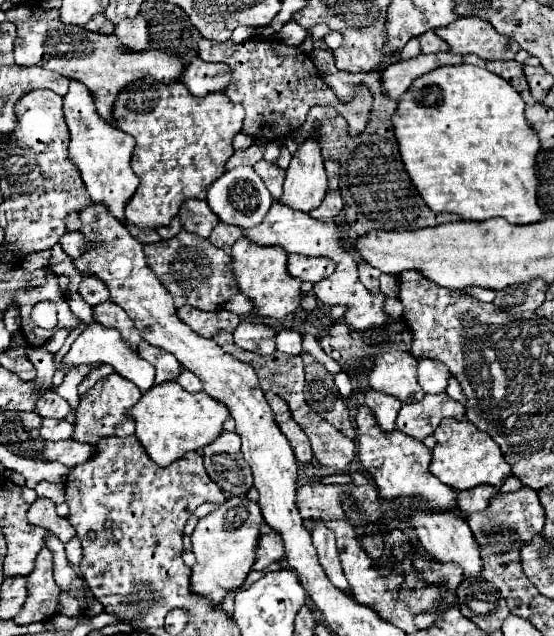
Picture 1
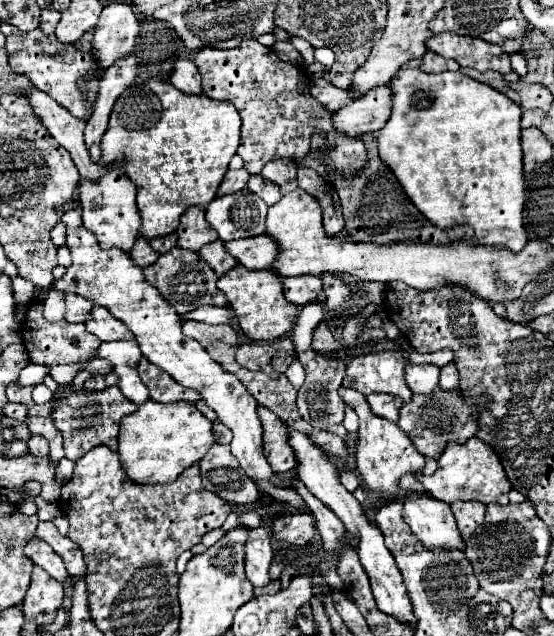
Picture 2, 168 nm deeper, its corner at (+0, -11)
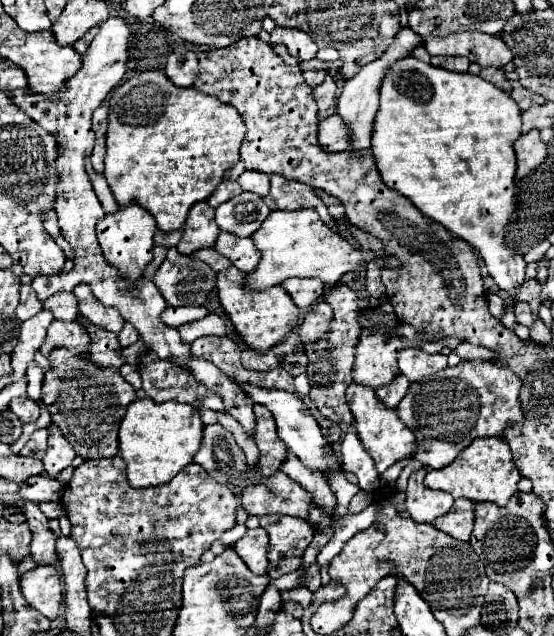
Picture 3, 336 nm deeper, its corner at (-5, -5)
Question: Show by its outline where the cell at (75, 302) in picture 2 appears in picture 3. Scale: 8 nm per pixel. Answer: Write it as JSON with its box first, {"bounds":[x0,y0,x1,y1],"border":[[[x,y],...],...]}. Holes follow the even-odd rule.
{"bounds":[43,292,79,320],"border":[[[61,292],[43,302],[43,308],[51,310],[57,320],[77,320],[79,318],[79,302],[73,292]]]}

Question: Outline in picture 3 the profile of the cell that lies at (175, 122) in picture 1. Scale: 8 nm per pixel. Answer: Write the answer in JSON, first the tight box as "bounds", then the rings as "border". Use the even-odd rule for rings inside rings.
{"bounds":[105,70,245,232],"border":[[[157,70],[141,72],[125,84],[119,84],[111,92],[111,114],[125,116],[109,116],[107,128],[107,156],[105,156],[105,178],[113,190],[117,204],[127,204],[135,200],[139,206],[149,210],[161,232],[179,230],[185,224],[189,208],[195,202],[203,202],[209,194],[219,186],[225,172],[239,160],[239,148],[245,136],[245,122],[241,114],[219,102],[215,96],[197,92],[195,88],[179,88],[165,74]]]}

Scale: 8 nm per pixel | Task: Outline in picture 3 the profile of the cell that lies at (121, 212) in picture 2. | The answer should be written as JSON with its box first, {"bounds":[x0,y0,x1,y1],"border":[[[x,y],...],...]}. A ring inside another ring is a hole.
{"bounds":[97,202,155,282],"border":[[[137,202],[119,206],[115,214],[105,214],[105,218],[97,222],[97,238],[105,260],[115,268],[119,268],[119,272],[129,282],[135,282],[143,274],[147,262],[151,262],[153,258],[153,234],[155,234],[155,218]]]}

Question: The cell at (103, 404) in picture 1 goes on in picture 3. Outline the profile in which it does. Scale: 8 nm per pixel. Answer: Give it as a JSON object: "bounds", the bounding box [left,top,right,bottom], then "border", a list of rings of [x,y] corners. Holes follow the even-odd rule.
{"bounds":[43,350,137,458],"border":[[[53,350],[51,370],[43,380],[43,404],[49,408],[53,422],[71,442],[81,458],[111,458],[119,452],[119,424],[131,402],[137,400],[135,388],[123,380],[119,370],[101,370],[91,360],[77,358],[69,350]]]}

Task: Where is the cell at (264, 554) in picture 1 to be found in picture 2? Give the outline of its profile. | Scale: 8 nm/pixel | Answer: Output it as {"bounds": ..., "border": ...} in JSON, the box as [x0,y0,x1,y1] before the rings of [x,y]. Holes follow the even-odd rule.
{"bounds":[244,528,274,586],"border":[[[254,528],[248,532],[246,548],[244,548],[244,560],[246,560],[246,576],[254,586],[266,586],[270,582],[270,562],[274,558],[270,534],[266,528]]]}

